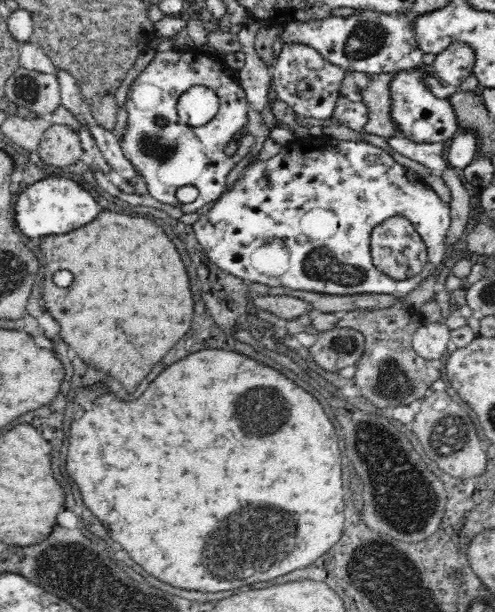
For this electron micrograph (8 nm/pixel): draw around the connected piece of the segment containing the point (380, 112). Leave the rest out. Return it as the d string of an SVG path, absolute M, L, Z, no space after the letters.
M407 70L370 74L367 89L358 98L369 110L368 122L362 128L362 133L373 133L373 135L385 138L403 135L391 115L390 90L391 80L401 71Z

